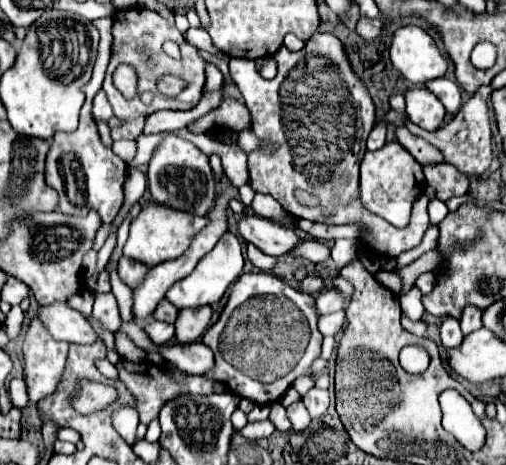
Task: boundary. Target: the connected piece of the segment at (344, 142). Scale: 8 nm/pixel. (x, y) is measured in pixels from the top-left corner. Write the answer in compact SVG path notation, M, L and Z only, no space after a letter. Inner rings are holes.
M321 35L321 37L311 37L305 47L297 53L283 53L283 47L279 53L275 53L275 59L279 63L279 73L269 81L263 79L255 67L255 61L251 59L231 59L229 61L229 73L235 85L239 87L245 105L251 111L251 129L255 131L257 137L265 141L277 141L281 147L273 153L255 153L255 157L249 157L249 187L255 193L267 193L275 197L281 207L291 213L293 217L299 219L309 219L317 223L327 223L327 225L347 225L355 223L363 235L363 247L367 253L381 255L381 257L397 257L403 251L409 251L417 247L431 225L429 215L427 215L427 203L429 195L423 193L415 199L413 203L413 213L411 221L405 229L391 227L387 221L381 217L375 217L369 213L361 199L359 199L359 163L361 163L361 139L363 133L371 133L373 123L375 123L375 105L363 85L363 81L353 73L349 57L345 53L345 45L335 37L335 35ZM295 189L305 189L321 199L319 207L303 207L295 201L293 191Z

